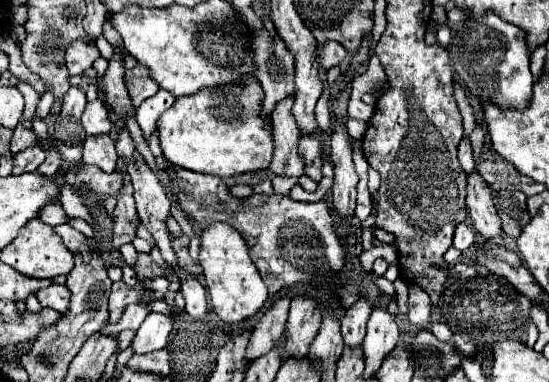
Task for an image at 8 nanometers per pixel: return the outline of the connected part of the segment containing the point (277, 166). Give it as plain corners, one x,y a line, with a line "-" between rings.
293,98
279,100
273,110
273,160
269,170
273,174
287,174
287,176
301,176
305,162
299,156
299,124
291,114

